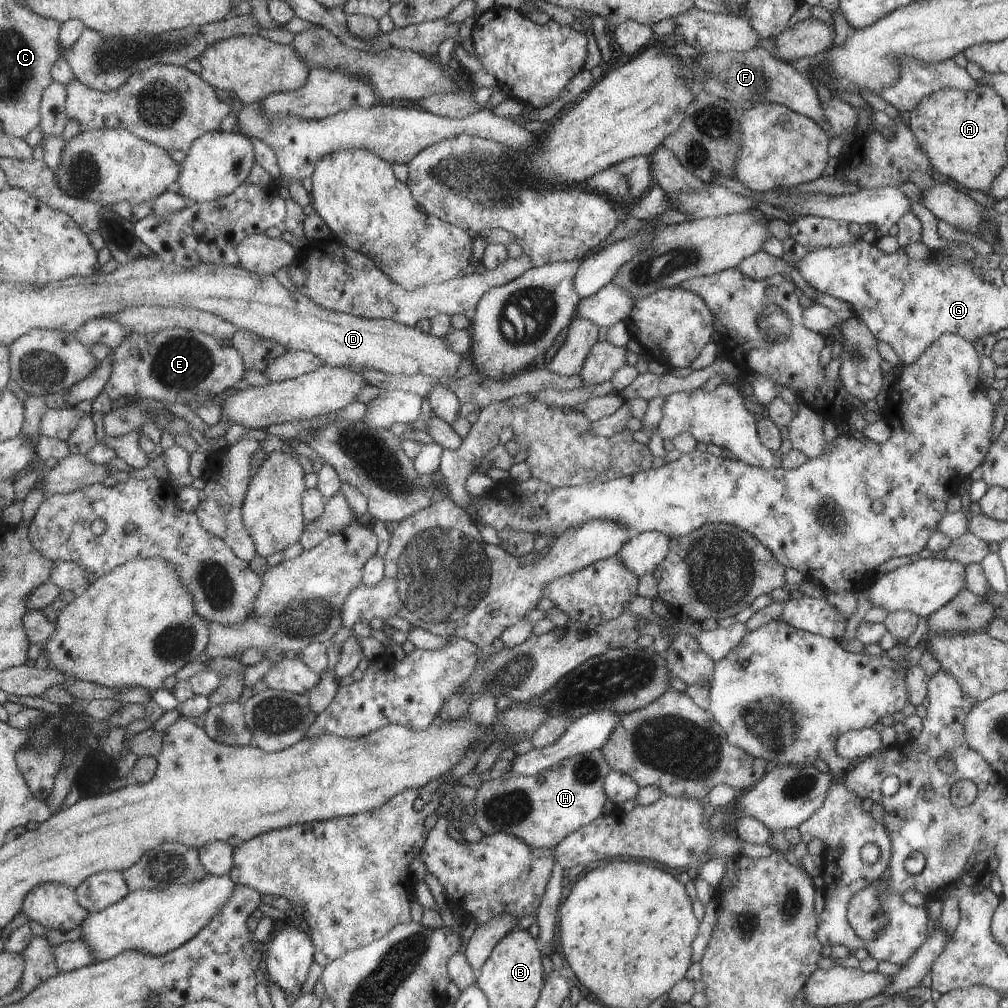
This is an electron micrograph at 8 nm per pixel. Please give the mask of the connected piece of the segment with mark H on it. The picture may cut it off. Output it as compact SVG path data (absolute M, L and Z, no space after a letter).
M600 749L579 753L532 775L499 774L478 786L472 819L484 835L504 832L533 847L552 849L576 828L602 814L607 798L604 780L611 770Z

